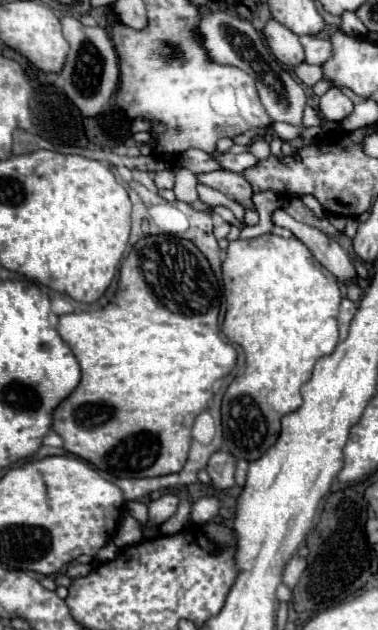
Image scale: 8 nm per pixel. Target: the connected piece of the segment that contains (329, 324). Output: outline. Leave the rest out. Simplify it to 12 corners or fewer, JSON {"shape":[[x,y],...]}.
{"shape":[[296,237],[236,239],[222,333],[246,371],[224,449],[254,461],[338,345],[338,281]]}

